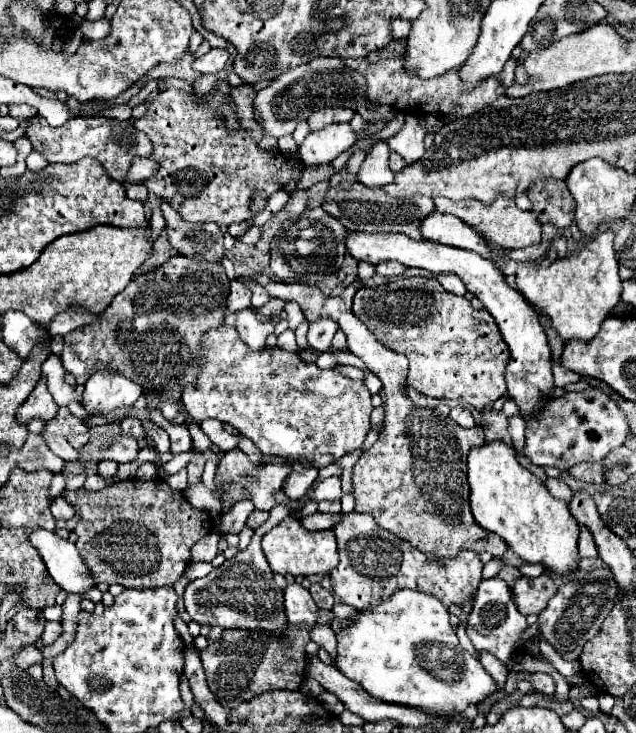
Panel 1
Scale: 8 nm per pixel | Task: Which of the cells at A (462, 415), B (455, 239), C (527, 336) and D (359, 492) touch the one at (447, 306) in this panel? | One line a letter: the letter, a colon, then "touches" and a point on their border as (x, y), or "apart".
A: touches (466, 406)
B: apart
C: touches (505, 344)
D: touches (377, 339)

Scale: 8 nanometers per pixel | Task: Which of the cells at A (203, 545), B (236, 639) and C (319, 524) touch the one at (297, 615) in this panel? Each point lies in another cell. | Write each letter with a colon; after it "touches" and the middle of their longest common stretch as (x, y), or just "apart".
A: apart
B: touches (299, 623)
C: apart

